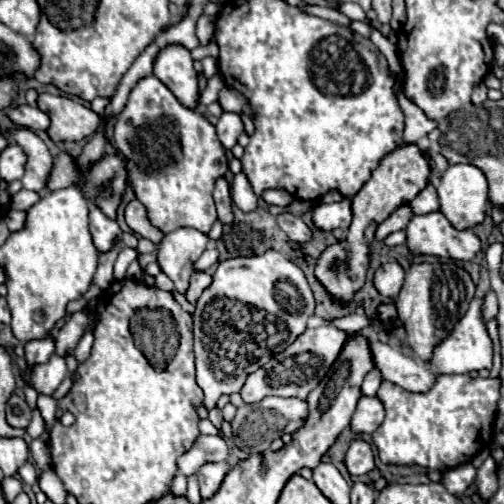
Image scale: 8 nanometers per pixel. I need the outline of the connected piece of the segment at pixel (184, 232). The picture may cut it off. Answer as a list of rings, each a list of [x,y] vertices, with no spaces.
[[[182,227],[164,237],[158,245],[158,263],[162,271],[174,281],[178,293],[186,295],[188,279],[194,261],[204,253],[210,237],[192,227]]]

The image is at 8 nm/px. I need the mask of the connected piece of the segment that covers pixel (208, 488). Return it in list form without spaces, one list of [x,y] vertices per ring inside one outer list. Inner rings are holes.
[[[222,461],[222,463],[204,463],[200,467],[198,481],[200,481],[202,499],[208,499],[216,493],[216,489],[220,487],[220,483],[226,477],[228,471],[230,471],[230,465],[226,461]]]

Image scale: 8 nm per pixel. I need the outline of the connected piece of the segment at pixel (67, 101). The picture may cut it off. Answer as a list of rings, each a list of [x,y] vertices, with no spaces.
[[[42,93],[38,97],[38,107],[50,115],[52,125],[48,135],[54,141],[80,141],[92,137],[98,127],[102,127],[102,117],[98,113],[64,95]]]

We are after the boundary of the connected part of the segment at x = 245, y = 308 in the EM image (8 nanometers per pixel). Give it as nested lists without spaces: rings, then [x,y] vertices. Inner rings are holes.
[[[266,251],[266,253],[262,253],[262,255],[238,257],[238,259],[228,259],[228,261],[232,261],[234,267],[232,267],[232,269],[220,269],[220,267],[216,269],[216,273],[212,275],[212,285],[210,285],[210,287],[202,293],[202,297],[198,299],[198,303],[196,303],[196,313],[194,313],[196,381],[198,381],[198,385],[200,385],[202,391],[204,391],[204,405],[206,405],[206,409],[212,409],[212,407],[216,405],[216,401],[218,401],[220,395],[224,395],[224,393],[230,395],[230,393],[240,391],[242,385],[244,385],[244,381],[246,381],[246,377],[248,377],[250,373],[258,371],[258,369],[260,369],[262,365],[266,365],[274,355],[278,355],[278,353],[282,353],[286,347],[290,347],[290,343],[294,343],[294,341],[306,331],[306,321],[308,321],[308,317],[314,313],[314,295],[312,295],[312,289],[310,289],[306,277],[304,277],[302,269],[296,267],[290,259],[286,259],[282,253],[278,253],[278,251]]]

